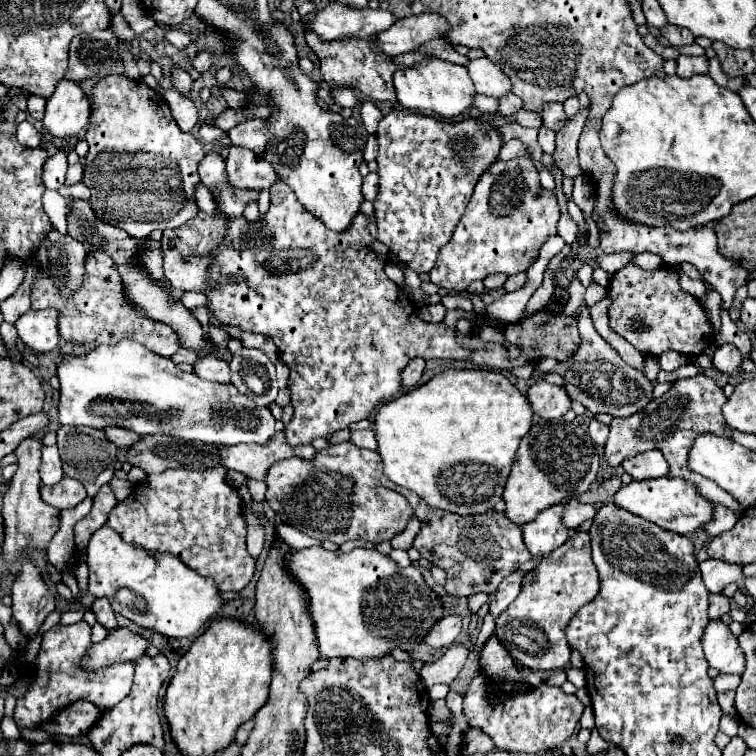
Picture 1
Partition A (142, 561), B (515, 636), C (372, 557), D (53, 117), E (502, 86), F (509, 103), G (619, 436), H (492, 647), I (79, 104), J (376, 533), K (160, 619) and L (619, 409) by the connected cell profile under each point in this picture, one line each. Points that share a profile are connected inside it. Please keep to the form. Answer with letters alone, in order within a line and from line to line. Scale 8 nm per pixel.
A K
B
C
D I
E
F
G
H
J
L

